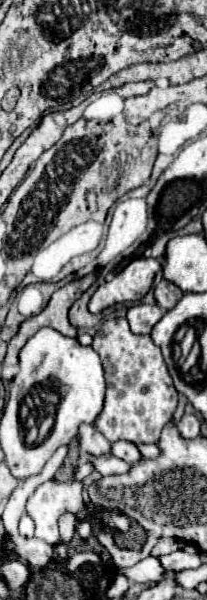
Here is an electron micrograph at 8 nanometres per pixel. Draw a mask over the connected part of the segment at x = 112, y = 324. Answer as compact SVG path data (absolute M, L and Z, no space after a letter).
M125 318L105 320L93 336L91 346L101 356L107 380L105 406L95 428L101 430L109 442L157 442L163 426L171 420L177 408L177 390L171 382L159 346L151 342L149 334L133 334Z

